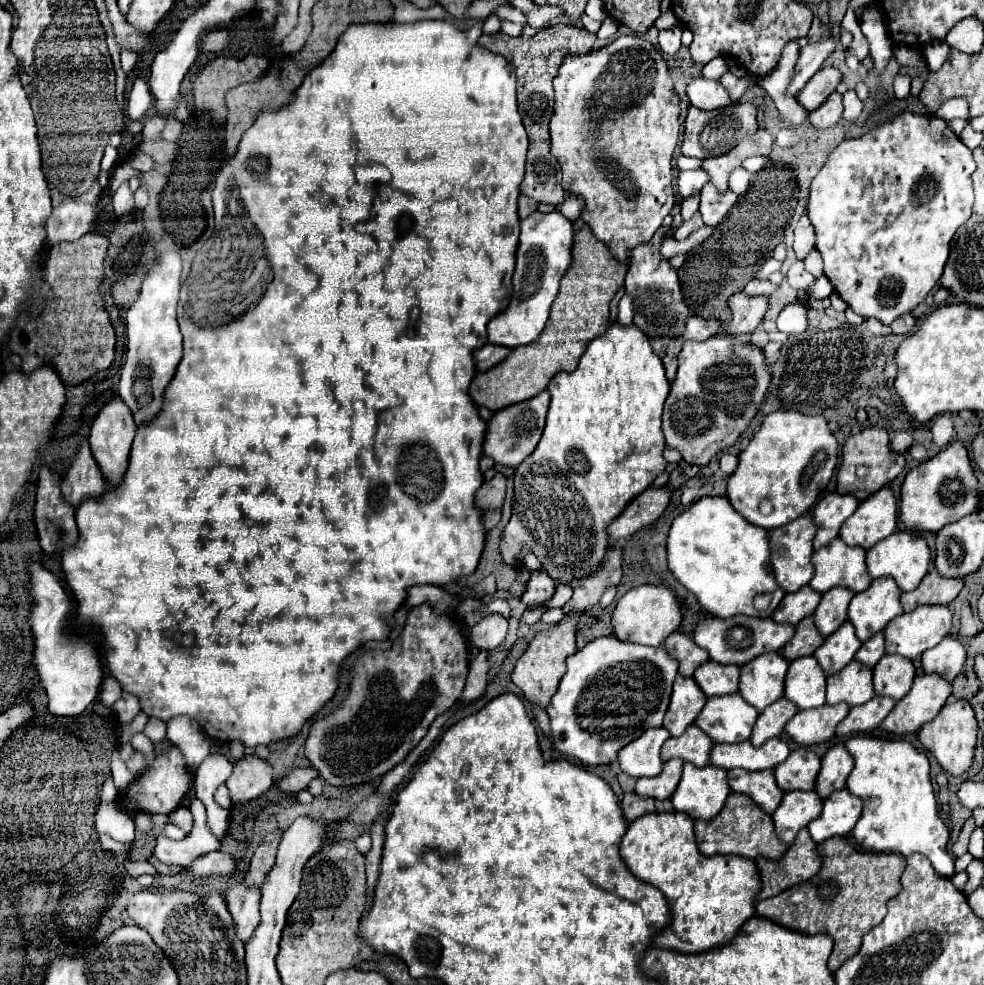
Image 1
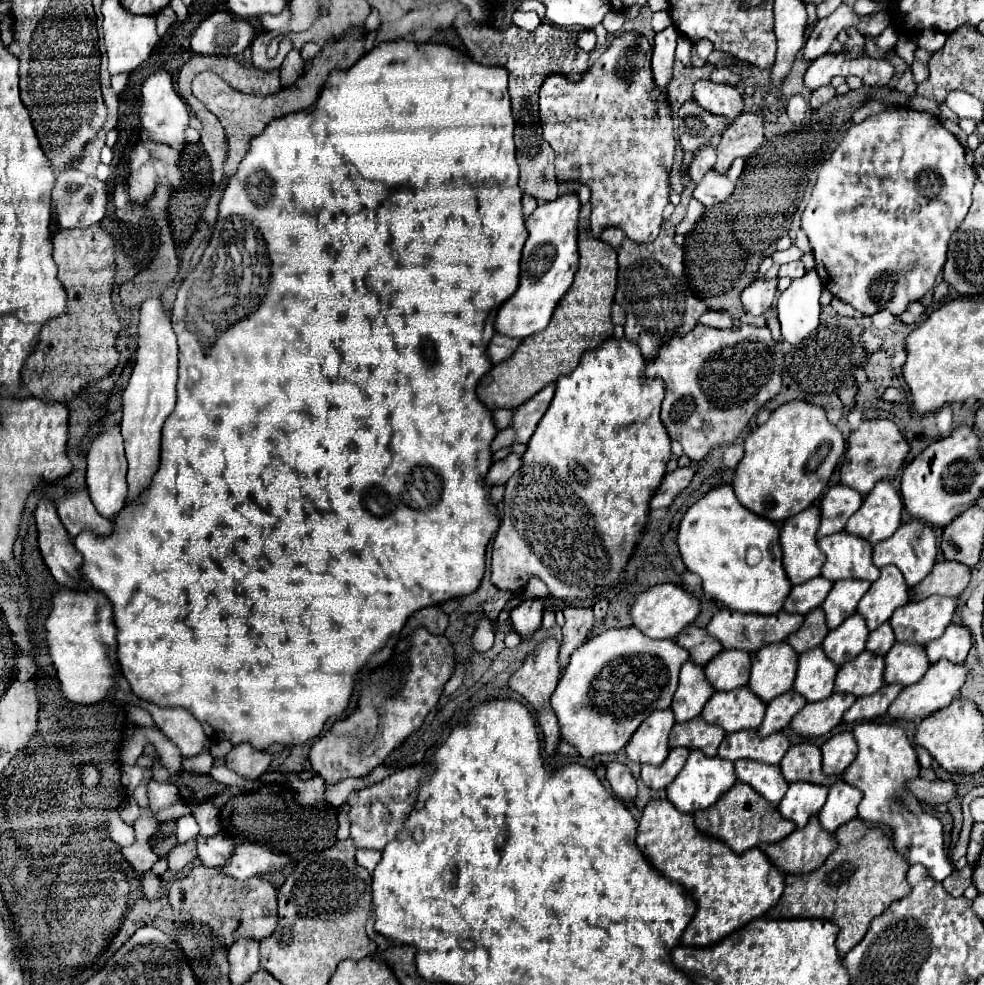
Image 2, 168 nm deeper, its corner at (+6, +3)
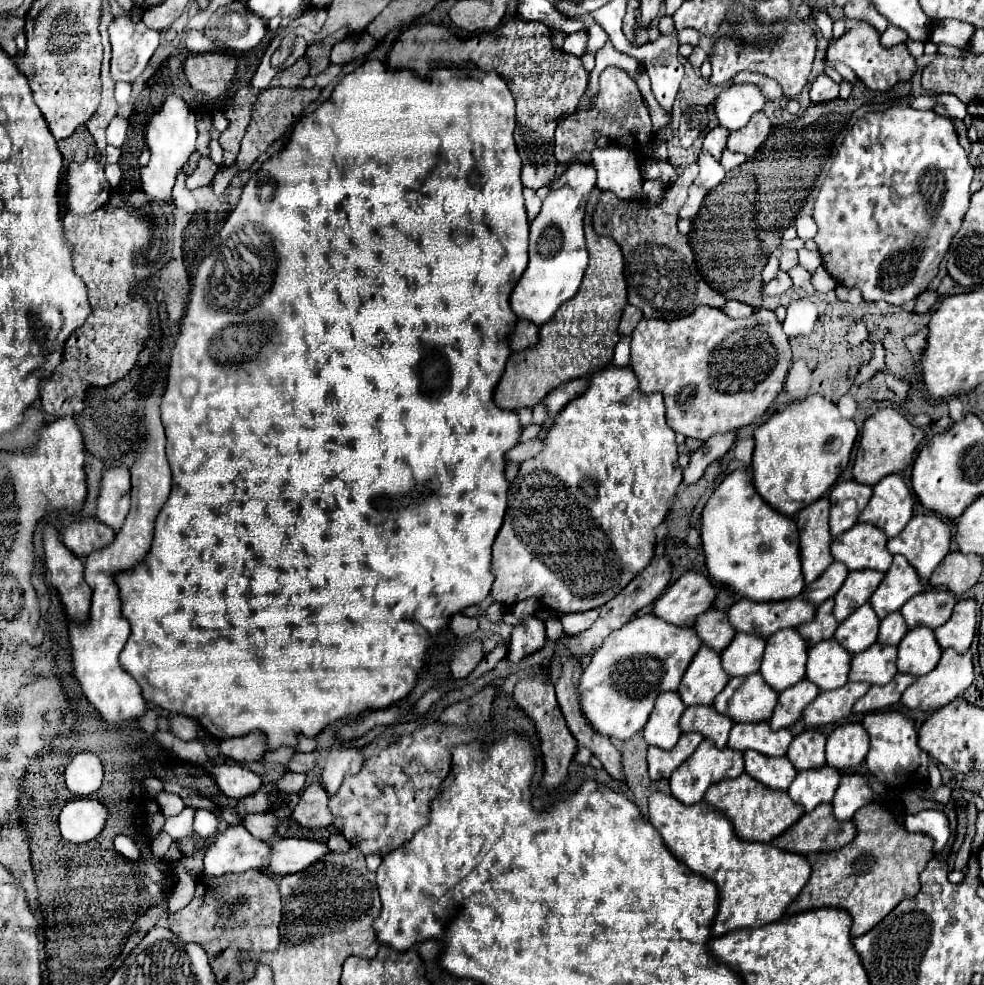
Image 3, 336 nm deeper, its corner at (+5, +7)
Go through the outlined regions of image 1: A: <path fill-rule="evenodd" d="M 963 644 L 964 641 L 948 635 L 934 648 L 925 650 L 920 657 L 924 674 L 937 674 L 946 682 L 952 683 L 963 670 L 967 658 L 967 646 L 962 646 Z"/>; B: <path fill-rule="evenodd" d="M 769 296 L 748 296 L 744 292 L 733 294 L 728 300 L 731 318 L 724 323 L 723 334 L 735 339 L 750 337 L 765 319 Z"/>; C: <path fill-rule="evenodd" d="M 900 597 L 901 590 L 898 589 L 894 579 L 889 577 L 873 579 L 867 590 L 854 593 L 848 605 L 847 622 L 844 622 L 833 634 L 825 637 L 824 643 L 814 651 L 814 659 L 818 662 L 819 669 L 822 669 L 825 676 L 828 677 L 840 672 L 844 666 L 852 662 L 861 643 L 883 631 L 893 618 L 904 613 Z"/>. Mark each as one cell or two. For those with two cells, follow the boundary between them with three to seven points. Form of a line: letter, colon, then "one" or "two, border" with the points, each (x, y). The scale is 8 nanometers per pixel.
A: one
B: one
C: two, border (847, 621), (850, 622), (855, 636), (861, 642)

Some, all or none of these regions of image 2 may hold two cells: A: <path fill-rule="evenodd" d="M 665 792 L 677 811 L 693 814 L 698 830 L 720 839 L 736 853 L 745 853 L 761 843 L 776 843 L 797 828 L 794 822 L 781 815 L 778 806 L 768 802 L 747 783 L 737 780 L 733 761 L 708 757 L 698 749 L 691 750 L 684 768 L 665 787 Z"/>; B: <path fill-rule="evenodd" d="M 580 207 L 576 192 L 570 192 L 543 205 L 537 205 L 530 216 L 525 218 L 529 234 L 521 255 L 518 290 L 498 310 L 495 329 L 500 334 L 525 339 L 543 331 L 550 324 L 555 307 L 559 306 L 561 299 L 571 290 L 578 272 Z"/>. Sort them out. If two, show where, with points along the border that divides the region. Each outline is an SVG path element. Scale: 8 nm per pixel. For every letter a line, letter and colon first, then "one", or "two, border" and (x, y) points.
A: two, border (737, 780), (710, 806), (701, 808), (693, 814)
B: one

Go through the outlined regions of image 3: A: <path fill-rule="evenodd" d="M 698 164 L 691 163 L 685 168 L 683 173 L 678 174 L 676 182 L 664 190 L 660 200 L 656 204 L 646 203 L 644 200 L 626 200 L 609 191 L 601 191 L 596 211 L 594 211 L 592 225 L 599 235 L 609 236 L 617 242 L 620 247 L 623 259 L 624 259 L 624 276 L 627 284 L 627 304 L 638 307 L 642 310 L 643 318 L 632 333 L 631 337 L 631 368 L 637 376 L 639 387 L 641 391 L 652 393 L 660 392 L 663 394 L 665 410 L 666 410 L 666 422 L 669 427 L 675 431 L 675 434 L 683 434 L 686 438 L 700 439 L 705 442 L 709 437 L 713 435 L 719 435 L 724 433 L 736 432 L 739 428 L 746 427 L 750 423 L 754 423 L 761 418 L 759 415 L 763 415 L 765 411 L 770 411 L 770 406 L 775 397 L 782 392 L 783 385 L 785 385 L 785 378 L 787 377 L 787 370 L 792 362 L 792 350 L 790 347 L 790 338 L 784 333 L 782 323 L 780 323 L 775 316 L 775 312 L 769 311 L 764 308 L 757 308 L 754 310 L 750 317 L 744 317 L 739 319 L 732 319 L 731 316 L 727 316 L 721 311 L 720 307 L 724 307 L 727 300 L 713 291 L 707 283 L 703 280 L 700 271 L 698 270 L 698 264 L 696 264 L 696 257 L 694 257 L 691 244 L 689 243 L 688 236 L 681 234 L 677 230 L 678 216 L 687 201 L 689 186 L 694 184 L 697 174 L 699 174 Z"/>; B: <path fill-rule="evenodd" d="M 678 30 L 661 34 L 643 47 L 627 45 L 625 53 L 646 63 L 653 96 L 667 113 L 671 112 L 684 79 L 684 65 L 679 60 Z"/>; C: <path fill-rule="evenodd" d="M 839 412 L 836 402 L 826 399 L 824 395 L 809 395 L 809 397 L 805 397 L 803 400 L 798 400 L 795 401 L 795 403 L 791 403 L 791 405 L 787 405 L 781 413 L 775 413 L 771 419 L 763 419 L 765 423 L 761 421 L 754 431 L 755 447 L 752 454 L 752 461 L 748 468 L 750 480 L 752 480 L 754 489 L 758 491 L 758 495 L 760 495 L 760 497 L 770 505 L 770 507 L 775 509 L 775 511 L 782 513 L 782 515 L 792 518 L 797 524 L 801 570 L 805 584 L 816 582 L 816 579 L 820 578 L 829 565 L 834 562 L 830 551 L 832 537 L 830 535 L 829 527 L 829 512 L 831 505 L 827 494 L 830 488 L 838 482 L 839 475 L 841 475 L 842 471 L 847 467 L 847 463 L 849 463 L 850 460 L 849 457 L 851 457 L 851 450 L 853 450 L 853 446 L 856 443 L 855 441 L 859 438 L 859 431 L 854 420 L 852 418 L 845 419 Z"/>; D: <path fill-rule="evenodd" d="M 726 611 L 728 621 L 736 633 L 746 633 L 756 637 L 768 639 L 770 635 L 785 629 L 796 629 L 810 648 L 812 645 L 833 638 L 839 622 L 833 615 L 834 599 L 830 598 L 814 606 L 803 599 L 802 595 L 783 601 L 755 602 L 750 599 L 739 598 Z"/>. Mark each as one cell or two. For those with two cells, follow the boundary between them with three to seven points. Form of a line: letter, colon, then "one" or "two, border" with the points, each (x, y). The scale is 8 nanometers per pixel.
A: two, border (719, 308), (699, 305), (681, 318), (672, 320), (661, 320), (659, 318), (644, 319)
B: one
C: two, border (826, 495), (817, 498), (802, 508), (792, 518)
D: two, border (816, 606), (812, 618), (802, 622), (795, 628)

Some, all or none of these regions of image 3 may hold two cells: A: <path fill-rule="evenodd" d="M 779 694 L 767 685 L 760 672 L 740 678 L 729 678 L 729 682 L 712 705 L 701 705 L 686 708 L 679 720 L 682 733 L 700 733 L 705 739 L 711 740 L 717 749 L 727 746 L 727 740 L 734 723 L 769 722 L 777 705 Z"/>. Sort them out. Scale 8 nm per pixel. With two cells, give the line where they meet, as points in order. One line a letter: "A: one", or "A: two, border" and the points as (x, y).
A: two, border (711, 706), (723, 714), (734, 722)

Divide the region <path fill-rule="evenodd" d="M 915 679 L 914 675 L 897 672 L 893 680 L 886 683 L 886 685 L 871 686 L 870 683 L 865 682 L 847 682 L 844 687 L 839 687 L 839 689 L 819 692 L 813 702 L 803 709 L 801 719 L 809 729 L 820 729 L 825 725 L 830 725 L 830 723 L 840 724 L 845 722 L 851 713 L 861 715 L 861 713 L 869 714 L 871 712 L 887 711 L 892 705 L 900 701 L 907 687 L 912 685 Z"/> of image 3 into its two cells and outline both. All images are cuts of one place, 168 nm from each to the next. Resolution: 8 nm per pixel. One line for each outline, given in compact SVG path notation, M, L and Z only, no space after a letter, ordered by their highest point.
M897 672L893 680L886 685L872 685L863 697L853 704L852 713L861 715L889 710L900 701L907 687L912 685L915 679L914 675Z
M847 682L844 687L819 692L813 702L802 712L804 725L809 729L840 724L852 713L853 704L869 691L870 683Z

